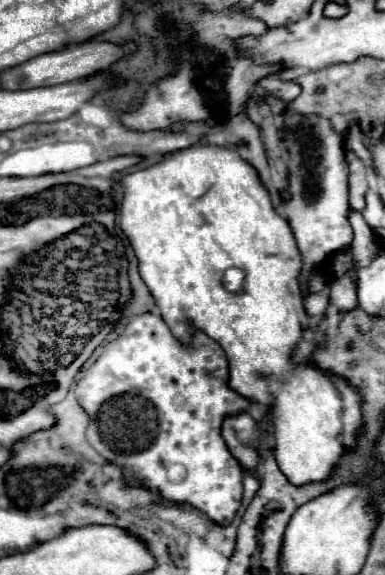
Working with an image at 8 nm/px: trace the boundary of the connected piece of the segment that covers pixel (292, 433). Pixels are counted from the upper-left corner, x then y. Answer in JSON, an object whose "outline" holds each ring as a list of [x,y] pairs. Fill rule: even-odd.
{"outline":[[[200,138],[196,144],[190,144],[188,148],[182,148],[178,152],[168,154],[164,160],[160,160],[158,164],[154,164],[150,168],[124,174],[120,178],[122,188],[124,188],[124,198],[122,198],[122,204],[120,204],[120,230],[128,236],[128,242],[130,242],[132,250],[138,258],[140,276],[146,282],[146,286],[150,288],[150,292],[156,300],[156,306],[160,308],[162,320],[168,324],[172,334],[180,342],[190,342],[194,330],[206,332],[212,340],[222,344],[222,348],[226,352],[226,358],[228,358],[228,364],[230,364],[230,386],[240,396],[246,396],[256,404],[272,408],[272,412],[274,412],[274,440],[276,440],[274,454],[276,454],[276,460],[280,460],[278,466],[292,484],[302,486],[302,484],[326,480],[332,474],[332,468],[336,466],[336,462],[342,458],[342,454],[356,446],[356,430],[362,426],[362,412],[360,412],[362,400],[360,400],[358,390],[352,388],[346,380],[332,376],[332,374],[324,374],[320,370],[314,370],[308,364],[294,364],[292,362],[292,350],[294,350],[296,342],[300,340],[300,328],[308,326],[308,316],[306,316],[304,306],[302,306],[302,290],[300,290],[300,282],[298,282],[298,276],[300,276],[300,270],[302,270],[302,258],[300,258],[300,252],[296,248],[296,242],[294,242],[294,236],[290,232],[288,222],[280,214],[274,212],[268,190],[264,188],[256,168],[250,166],[240,156],[240,148],[242,146],[214,146],[214,144],[208,144],[206,138]],[[228,268],[242,268],[246,272],[244,286],[238,294],[228,292],[222,284],[224,270],[228,270]]]}

